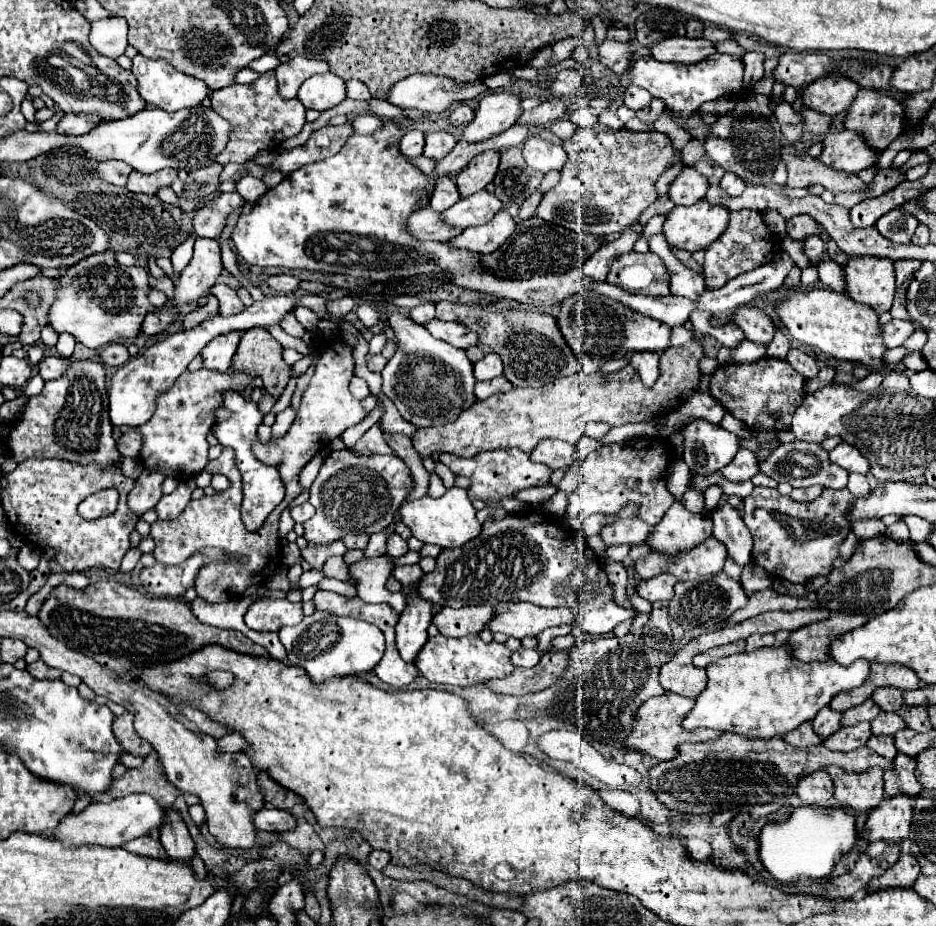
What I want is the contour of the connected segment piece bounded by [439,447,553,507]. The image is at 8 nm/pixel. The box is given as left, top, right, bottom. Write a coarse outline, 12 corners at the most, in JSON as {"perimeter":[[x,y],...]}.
{"perimeter":[[517,447],[471,459],[439,455],[471,479],[469,497],[497,507],[521,489],[547,485],[553,469]]}

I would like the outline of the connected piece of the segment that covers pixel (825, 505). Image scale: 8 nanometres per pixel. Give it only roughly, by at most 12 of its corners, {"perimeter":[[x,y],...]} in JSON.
{"perimeter":[[853,495],[743,501],[753,561],[807,585],[833,571]]}

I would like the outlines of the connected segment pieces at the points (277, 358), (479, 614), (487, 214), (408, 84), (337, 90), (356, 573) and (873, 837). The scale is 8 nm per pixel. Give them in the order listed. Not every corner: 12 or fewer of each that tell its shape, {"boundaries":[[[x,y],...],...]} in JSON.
{"boundaries":[[[265,329],[243,333],[231,369],[261,377],[275,401],[291,367]],[[441,607],[433,625],[445,637],[479,633],[493,607]],[[481,191],[461,199],[443,219],[453,227],[489,223],[503,203]],[[441,75],[405,77],[389,103],[445,113],[485,91],[483,81],[461,85]],[[333,73],[311,77],[297,97],[307,109],[327,111],[345,99]],[[391,557],[361,559],[349,565],[357,595],[365,603],[387,603],[397,613],[405,595],[393,595],[385,581]],[[885,797],[867,815],[865,841],[911,837],[913,797]]]}

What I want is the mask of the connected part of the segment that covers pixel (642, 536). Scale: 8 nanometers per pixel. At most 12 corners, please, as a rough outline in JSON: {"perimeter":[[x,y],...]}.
{"perimeter":[[637,517],[601,531],[607,545],[641,545],[653,527]]}

